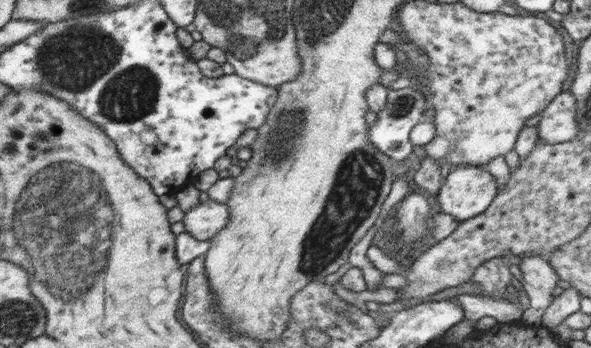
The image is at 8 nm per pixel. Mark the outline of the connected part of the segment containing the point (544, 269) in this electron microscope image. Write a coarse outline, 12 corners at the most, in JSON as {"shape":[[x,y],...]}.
{"shape":[[522,253],[518,268],[529,308],[520,319],[540,325],[559,279],[544,256]]}

